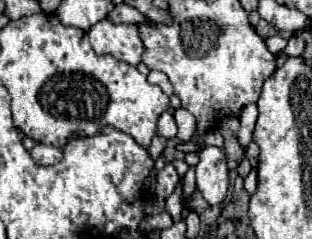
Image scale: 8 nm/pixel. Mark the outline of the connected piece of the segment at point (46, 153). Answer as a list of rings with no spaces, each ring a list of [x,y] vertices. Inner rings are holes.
[[[37,143],[37,145],[31,149],[31,157],[35,159],[37,165],[55,165],[55,163],[61,161],[63,153],[61,153],[59,147]]]

